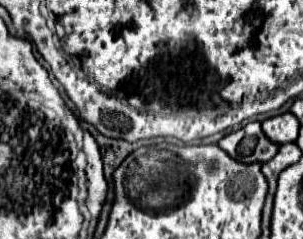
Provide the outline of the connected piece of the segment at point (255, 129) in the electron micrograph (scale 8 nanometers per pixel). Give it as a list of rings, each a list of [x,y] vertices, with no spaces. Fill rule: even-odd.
[[[249,122],[243,128],[223,136],[219,140],[219,146],[235,160],[251,164],[251,162],[267,162],[271,160],[279,146],[275,146],[265,132],[261,130],[259,122]]]

